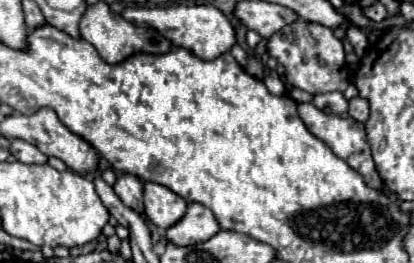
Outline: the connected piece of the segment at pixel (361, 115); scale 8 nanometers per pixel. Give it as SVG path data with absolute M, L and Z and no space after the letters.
M354 97L350 99L350 109L348 109L348 115L360 123L364 123L370 115L370 105L364 97Z

